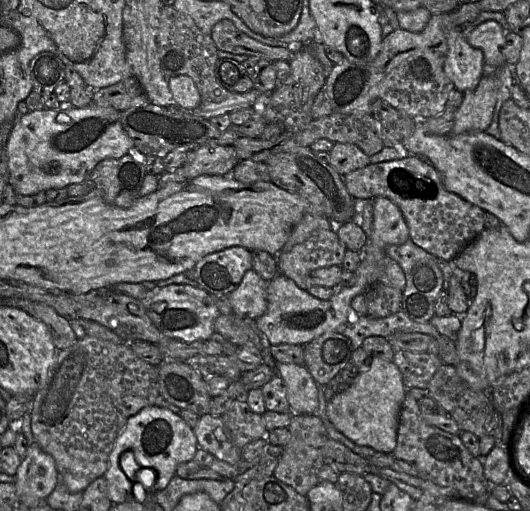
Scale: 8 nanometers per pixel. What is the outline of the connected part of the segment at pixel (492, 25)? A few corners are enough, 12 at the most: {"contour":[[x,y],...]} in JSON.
{"contour":[[488,20],[474,27],[466,40],[482,51],[486,65],[505,64],[505,33]]}

